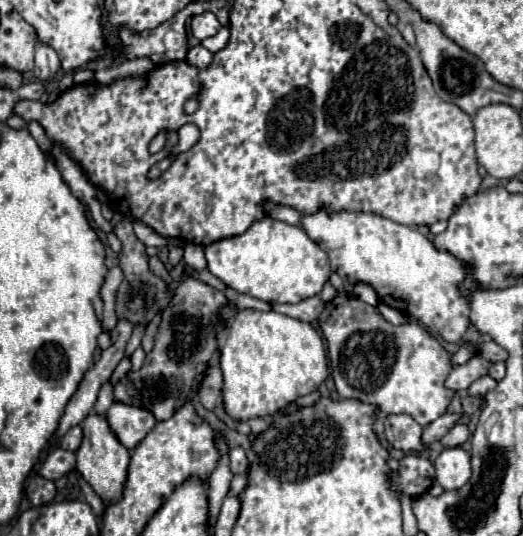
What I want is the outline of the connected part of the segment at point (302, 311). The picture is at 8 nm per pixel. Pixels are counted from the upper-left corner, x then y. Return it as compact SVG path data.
M319 296L305 298L297 304L279 304L279 302L269 302L269 304L279 314L285 314L285 316L291 316L291 318L297 318L297 320L303 320L303 322L311 322L311 324L315 324L317 316L325 308L325 302Z

